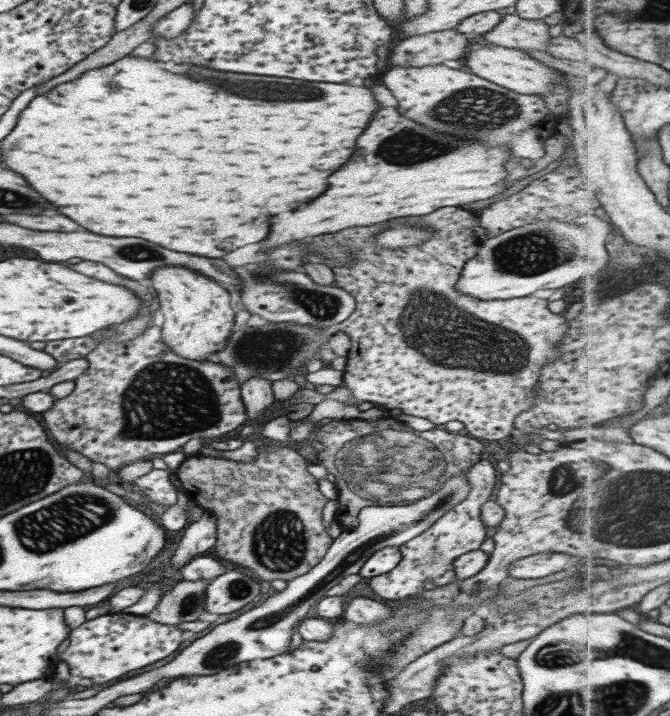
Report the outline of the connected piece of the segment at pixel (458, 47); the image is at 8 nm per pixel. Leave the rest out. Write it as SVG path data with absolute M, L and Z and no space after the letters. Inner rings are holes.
M455 28L401 40L389 56L391 66L435 66L445 60L459 60L469 38Z

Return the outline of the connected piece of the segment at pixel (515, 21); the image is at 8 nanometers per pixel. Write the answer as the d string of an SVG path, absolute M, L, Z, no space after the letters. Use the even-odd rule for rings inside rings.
M512 14L501 16L498 23L483 33L483 38L495 46L519 50L545 50L548 26L542 19L529 20Z

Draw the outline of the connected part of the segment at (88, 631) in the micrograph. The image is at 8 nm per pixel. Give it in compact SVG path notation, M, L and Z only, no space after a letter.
M107 612L84 621L69 632L69 646L61 654L61 660L67 663L73 680L89 678L92 684L103 684L119 680L129 672L135 672L169 656L179 648L181 633L176 625L153 622L147 615Z

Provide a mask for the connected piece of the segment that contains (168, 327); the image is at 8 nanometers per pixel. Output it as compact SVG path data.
M181 266L155 268L149 280L157 296L158 310L164 318L161 324L163 346L192 361L205 361L210 354L225 346L227 338L231 336L234 316L227 290L217 286L213 280Z

